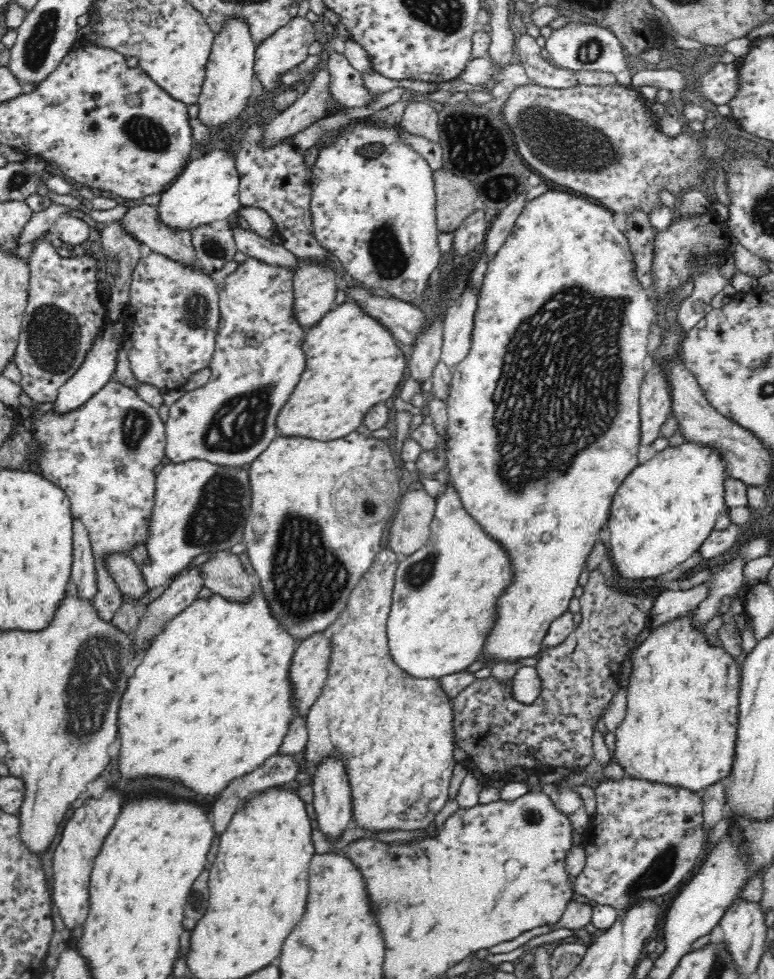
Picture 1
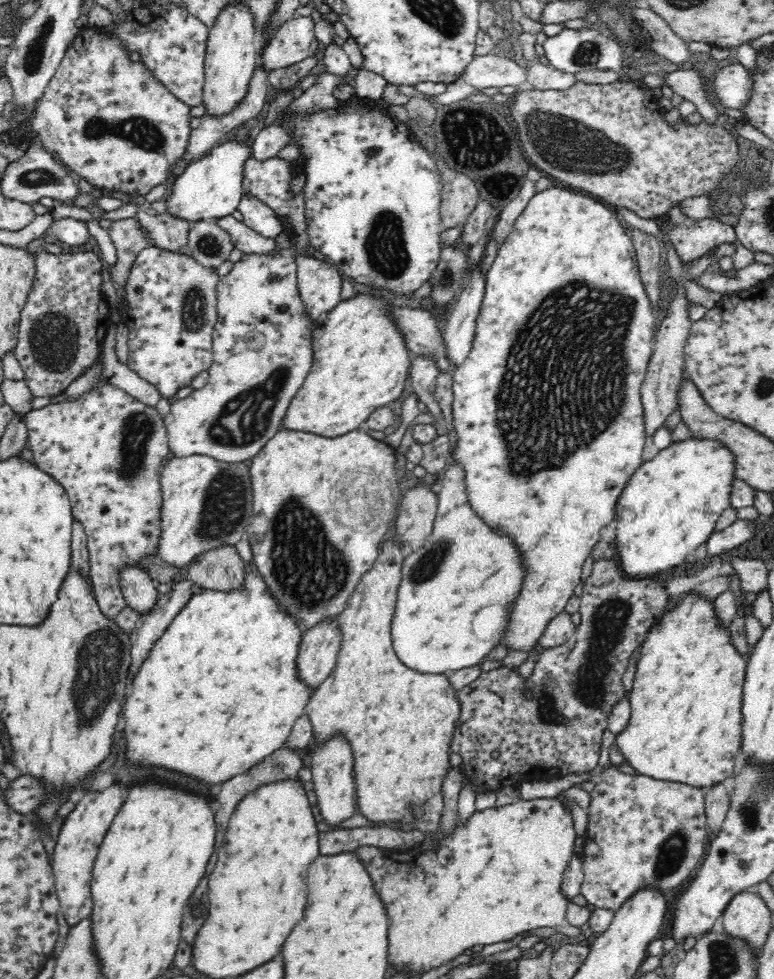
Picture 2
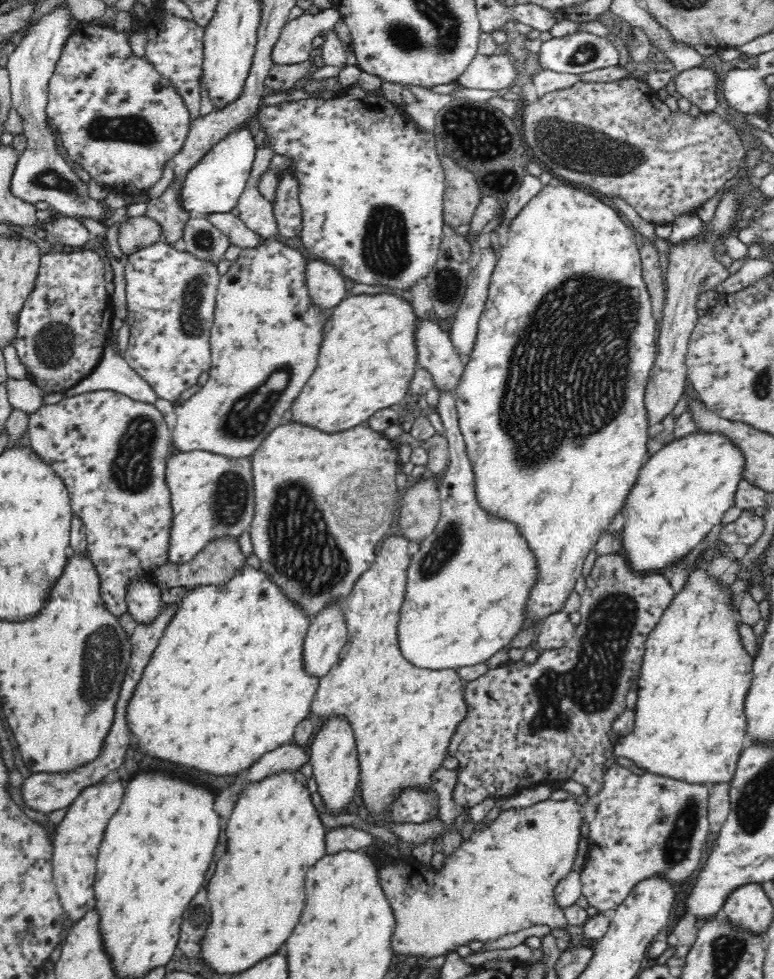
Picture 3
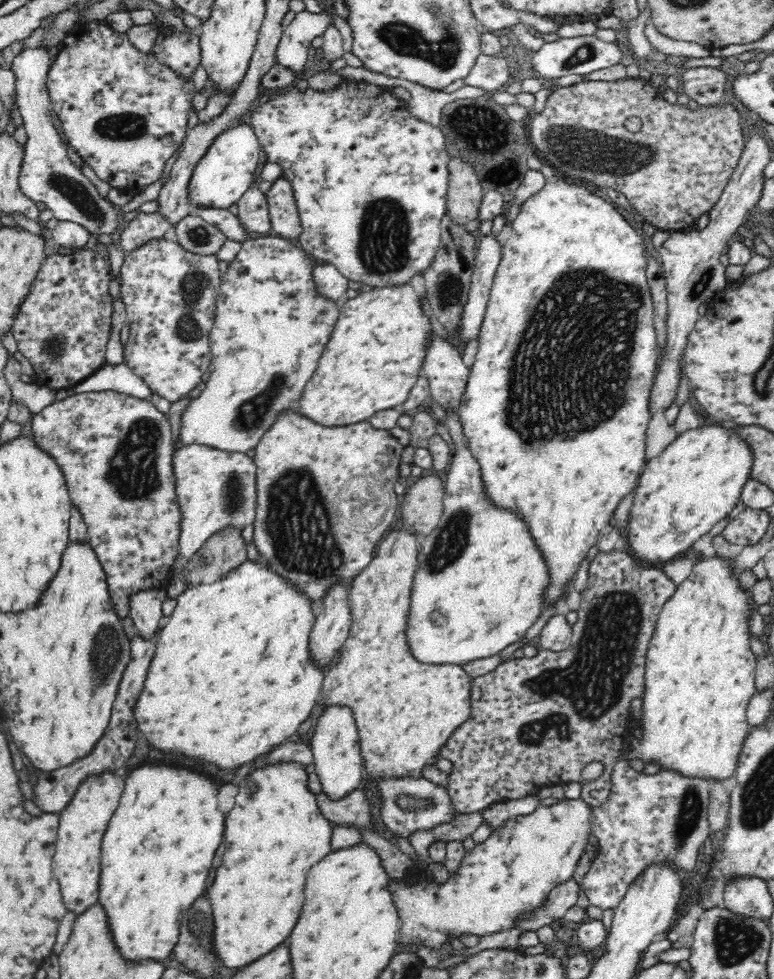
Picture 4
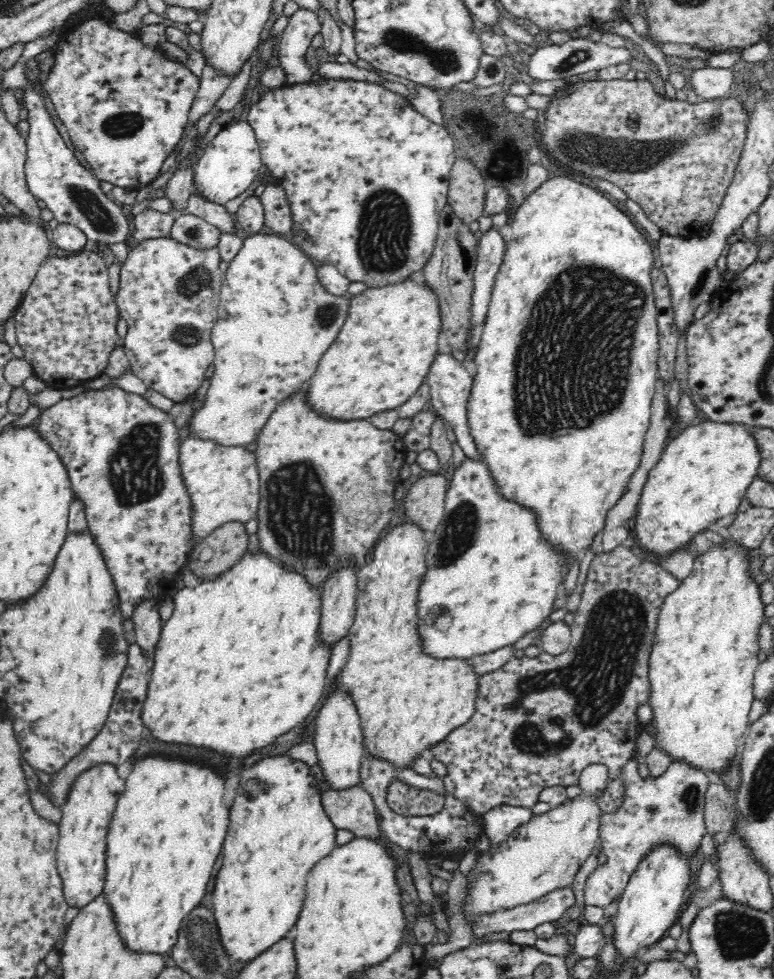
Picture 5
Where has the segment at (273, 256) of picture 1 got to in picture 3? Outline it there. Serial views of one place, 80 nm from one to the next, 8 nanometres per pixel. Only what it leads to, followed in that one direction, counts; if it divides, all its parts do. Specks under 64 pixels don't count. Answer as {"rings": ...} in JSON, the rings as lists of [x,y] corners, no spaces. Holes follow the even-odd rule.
{"rings":[[[212,212],[212,214],[206,214],[205,219],[218,228],[218,230],[221,230],[232,244],[242,249],[264,241],[262,237],[252,232],[238,217],[234,216],[234,214]]]}

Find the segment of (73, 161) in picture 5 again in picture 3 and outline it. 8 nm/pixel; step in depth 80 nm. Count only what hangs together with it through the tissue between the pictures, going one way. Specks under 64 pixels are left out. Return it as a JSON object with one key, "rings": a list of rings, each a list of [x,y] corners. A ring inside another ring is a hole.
{"rings":[[[60,5],[54,12],[42,16],[24,32],[22,40],[14,47],[6,64],[12,85],[12,104],[23,121],[24,139],[20,161],[13,177],[12,193],[32,204],[48,202],[54,215],[62,215],[62,218],[78,221],[90,219],[101,226],[108,226],[108,218],[112,215],[110,209],[102,200],[92,198],[88,184],[76,176],[64,154],[58,150],[56,132],[52,129],[46,113],[48,81],[64,41],[68,38],[70,30],[67,29],[67,24],[70,15],[69,10]]]}

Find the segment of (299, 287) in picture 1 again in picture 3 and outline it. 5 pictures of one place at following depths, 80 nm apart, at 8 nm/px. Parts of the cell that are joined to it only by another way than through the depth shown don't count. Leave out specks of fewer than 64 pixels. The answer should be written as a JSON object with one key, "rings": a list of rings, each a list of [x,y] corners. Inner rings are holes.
{"rings":[[[310,261],[306,266],[307,284],[312,301],[324,310],[332,309],[347,297],[346,278],[328,262]]]}

